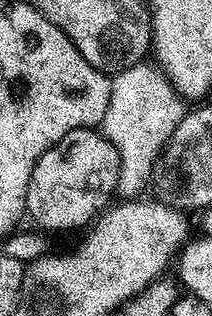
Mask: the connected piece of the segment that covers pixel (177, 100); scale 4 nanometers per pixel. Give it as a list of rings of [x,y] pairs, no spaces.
[[[148,64],[130,67],[132,73],[122,71],[124,77],[116,74],[120,81],[114,76],[111,78],[111,82],[116,85],[116,93],[110,91],[110,103],[102,122],[104,136],[118,147],[120,175],[116,192],[124,199],[139,198],[139,193],[149,188],[152,168],[160,158],[160,150],[164,148],[186,112],[181,90],[172,84],[162,68]]]

